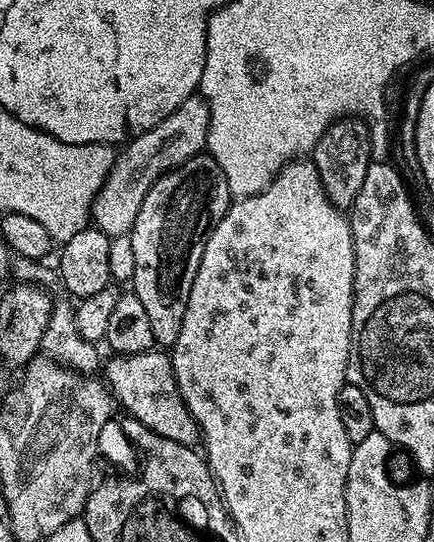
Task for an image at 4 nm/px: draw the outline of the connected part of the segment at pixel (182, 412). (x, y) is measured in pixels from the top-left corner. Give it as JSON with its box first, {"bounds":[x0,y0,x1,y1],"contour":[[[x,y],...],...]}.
{"bounds":[101,348,201,448],"contour":[[[152,348],[140,354],[115,354],[106,359],[101,370],[116,403],[127,409],[126,413],[137,419],[145,428],[165,436],[165,440],[177,440],[192,448],[201,442],[197,420],[189,412],[181,392],[177,388],[175,373],[171,367],[171,355],[159,348]]]}

